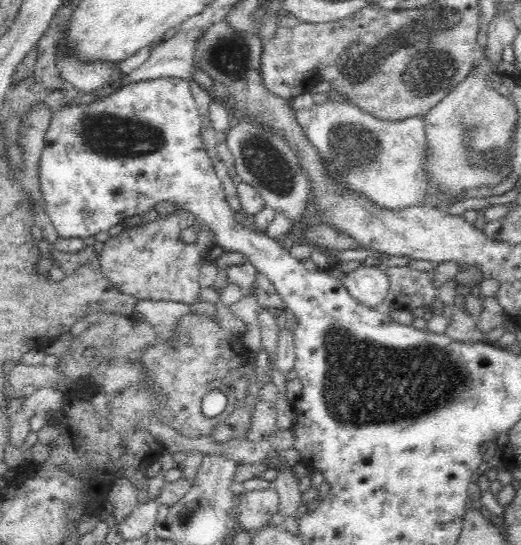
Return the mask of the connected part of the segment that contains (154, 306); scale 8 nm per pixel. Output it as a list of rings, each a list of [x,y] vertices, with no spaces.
[[[137,300],[133,306],[131,318],[147,321],[157,331],[158,340],[169,340],[177,320],[189,311],[189,306],[182,302],[168,300]]]

